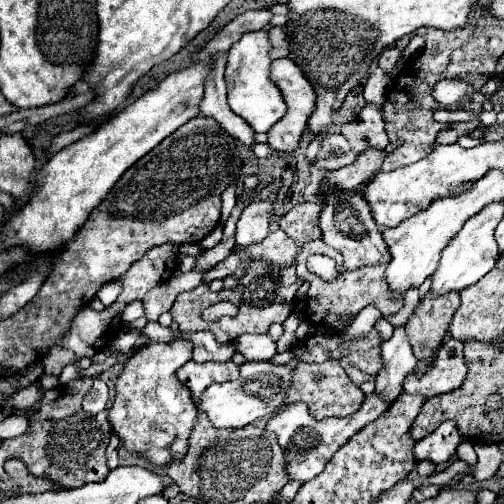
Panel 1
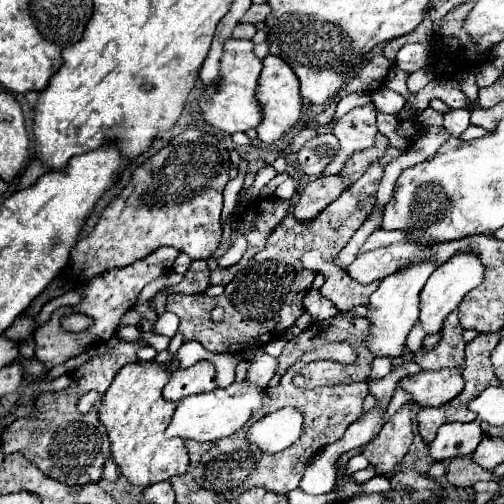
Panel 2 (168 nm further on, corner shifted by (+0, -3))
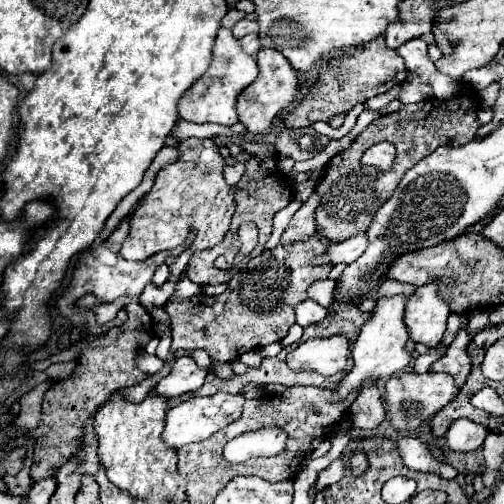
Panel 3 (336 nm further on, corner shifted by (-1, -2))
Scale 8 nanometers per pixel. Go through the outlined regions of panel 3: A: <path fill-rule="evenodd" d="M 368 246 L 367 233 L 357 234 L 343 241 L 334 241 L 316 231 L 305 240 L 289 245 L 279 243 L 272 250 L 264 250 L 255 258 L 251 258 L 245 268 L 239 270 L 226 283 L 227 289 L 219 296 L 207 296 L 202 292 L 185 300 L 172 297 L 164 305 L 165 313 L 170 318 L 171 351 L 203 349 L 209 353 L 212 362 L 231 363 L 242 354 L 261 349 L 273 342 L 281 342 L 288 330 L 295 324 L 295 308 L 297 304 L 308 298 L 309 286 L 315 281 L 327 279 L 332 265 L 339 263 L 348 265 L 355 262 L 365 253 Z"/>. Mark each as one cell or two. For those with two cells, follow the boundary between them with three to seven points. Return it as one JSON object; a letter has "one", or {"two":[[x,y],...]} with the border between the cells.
{"A":{"two":[[338,242],[314,261],[318,264],[326,262],[332,264]]}}

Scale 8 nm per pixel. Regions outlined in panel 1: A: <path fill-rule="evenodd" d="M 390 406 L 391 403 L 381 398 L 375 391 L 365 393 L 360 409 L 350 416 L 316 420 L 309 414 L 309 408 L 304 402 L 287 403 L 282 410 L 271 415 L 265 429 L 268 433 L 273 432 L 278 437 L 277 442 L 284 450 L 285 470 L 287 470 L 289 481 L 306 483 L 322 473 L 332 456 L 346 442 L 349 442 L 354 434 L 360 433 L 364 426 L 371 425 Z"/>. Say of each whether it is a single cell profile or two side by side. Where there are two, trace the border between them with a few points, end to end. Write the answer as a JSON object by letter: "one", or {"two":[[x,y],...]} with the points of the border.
{"A":"one"}

